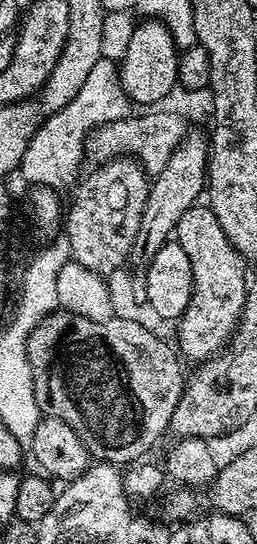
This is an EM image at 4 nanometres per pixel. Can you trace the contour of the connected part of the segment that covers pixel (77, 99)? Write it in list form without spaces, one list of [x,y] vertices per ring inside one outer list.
[[[101,56],[98,64],[90,68],[82,88],[78,88],[78,96],[74,96],[74,100],[70,100],[66,108],[46,118],[36,129],[30,144],[26,144],[18,174],[33,187],[48,186],[57,192],[64,192],[67,186],[75,187],[81,173],[80,165],[86,162],[84,143],[88,141],[88,135],[102,124],[129,117],[133,113],[132,109],[134,110],[133,103],[122,88],[119,65],[115,61],[111,62],[108,56]]]

